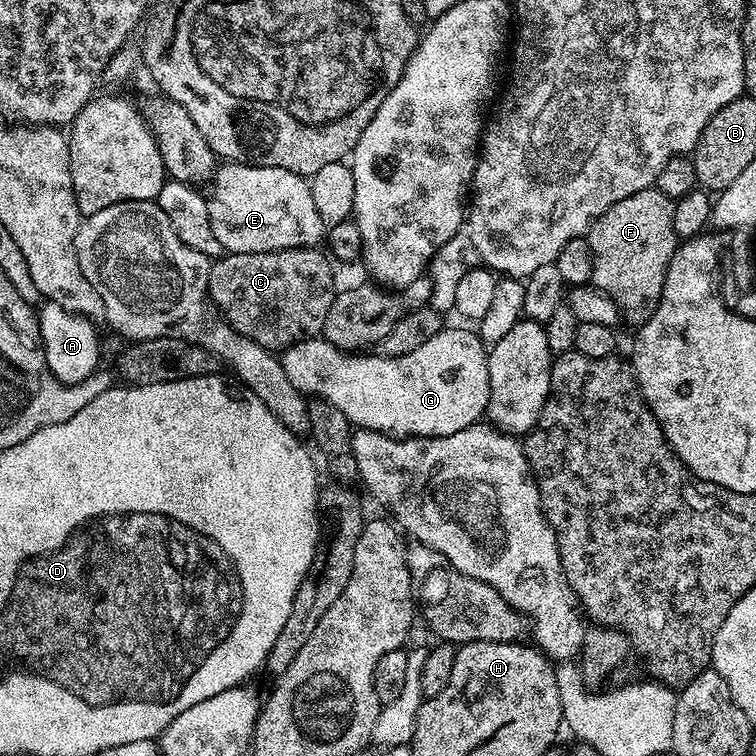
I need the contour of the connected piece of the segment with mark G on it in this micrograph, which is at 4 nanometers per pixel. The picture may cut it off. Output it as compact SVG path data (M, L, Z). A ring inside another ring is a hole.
M445 326L441 328L438 334L434 334L434 338L430 338L430 342L422 342L422 346L418 346L418 350L410 350L410 354L402 354L401 356L382 356L379 354L349 354L335 348L329 340L323 338L313 338L303 340L297 344L292 344L289 348L283 349L282 363L286 374L290 378L290 382L294 382L297 390L307 394L309 397L319 397L321 400L327 400L328 403L338 406L338 410L342 410L342 414L346 414L349 424L357 429L369 428L372 432L386 432L390 436L397 438L411 438L414 436L445 436L446 434L458 434L458 430L466 430L472 424L477 423L487 413L488 403L490 402L490 374L488 373L488 352L483 340L475 331L472 332L468 328L451 328Z

